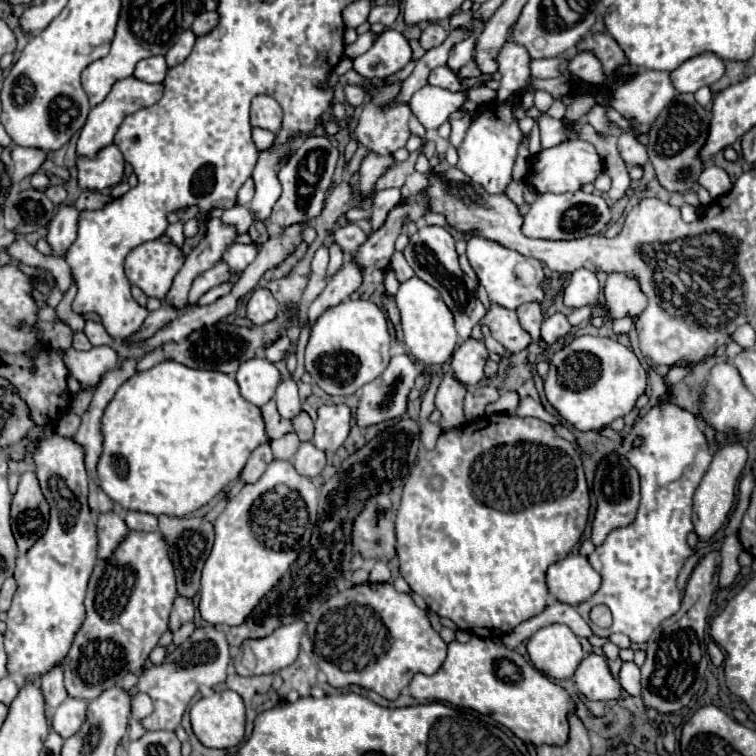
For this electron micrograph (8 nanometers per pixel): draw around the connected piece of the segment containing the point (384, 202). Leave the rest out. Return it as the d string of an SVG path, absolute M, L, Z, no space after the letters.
M392 188L392 190L380 190L378 194L376 194L376 198L374 198L374 206L372 206L372 218L382 218L382 220L378 220L380 224L374 224L372 228L374 230L378 230L382 224L384 224L384 220L386 220L386 214L390 212L390 208L394 206L394 204L398 204L400 202L400 190L396 190L396 188Z

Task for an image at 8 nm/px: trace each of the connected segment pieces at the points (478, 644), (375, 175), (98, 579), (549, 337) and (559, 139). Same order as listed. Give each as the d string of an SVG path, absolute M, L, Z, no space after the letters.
M472 636L466 644L450 642L448 644L448 656L440 670L436 674L416 674L408 686L410 694L416 700L430 700L430 702L448 702L454 706L472 708L480 714L492 716L496 722L504 724L508 730L512 730L520 740L532 742L534 746L540 744L554 744L562 746L568 742L568 712L574 710L574 704L568 696L568 692L556 684L552 684L542 672L538 672L524 656L518 652L498 646L492 640L484 640L478 636Z
M368 152L358 168L358 176L360 176L360 190L362 192L370 192L376 184L376 180L386 174L390 170L390 166L394 164L394 156L380 156L376 152Z
M130 530L108 560L96 562L90 576L86 594L86 620L80 626L68 656L64 658L64 686L68 694L90 702L100 696L100 692L120 684L130 670L138 674L148 660L152 648L158 644L160 636L168 630L168 618L176 596L178 592L174 566L168 556L168 542L164 540L164 536L160 536L160 532Z
M556 312L542 322L542 340L548 342L548 344L554 344L558 338L568 334L570 328L572 326L570 326L568 318L562 312Z
M528 110L528 116L534 116L534 120L540 124L540 140L542 140L542 148L552 148L556 144L562 144L564 140L574 140L576 134L572 132L572 124L570 130L564 124L564 120L554 120L548 114L540 112L540 110Z

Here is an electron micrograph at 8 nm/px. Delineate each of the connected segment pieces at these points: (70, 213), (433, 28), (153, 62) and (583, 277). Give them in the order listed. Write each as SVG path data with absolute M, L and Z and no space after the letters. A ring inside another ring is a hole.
M62 206L58 214L52 218L46 236L52 256L58 258L66 256L68 248L76 240L76 220L78 220L78 210L74 206Z
M432 22L432 24L428 24L428 26L422 30L422 34L420 34L420 46L422 46L424 50L436 48L436 46L440 46L440 44L446 40L446 36L448 36L448 32L446 32L438 22Z
M150 56L136 64L134 78L142 80L142 82L162 82L166 72L168 72L168 68L166 68L164 56Z
M580 268L570 276L570 284L564 290L564 304L570 308L580 308L598 300L600 284L594 272Z

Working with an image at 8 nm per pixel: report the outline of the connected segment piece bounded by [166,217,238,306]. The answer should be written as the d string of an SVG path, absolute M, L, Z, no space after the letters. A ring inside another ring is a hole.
M197 217L197 220L201 225L206 226L206 236L186 256L186 262L184 262L182 270L178 272L178 276L174 278L174 284L168 292L166 304L184 306L188 300L188 290L190 290L192 280L198 274L206 272L208 268L216 266L224 258L224 252L234 244L234 240L238 236L236 226L224 224L220 218L210 218L203 221Z

